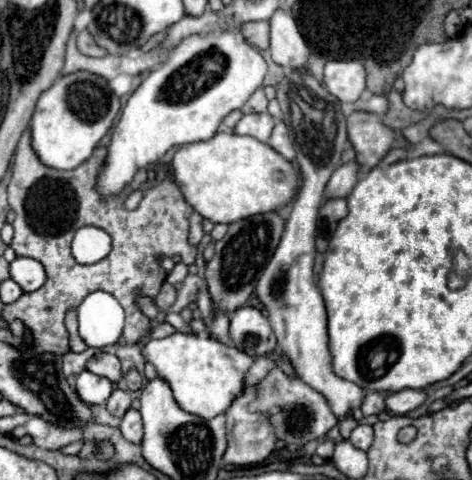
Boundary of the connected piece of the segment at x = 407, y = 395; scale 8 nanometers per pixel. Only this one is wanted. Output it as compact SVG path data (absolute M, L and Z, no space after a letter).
M403 389L397 393L389 393L385 397L385 407L393 415L405 415L407 411L419 407L425 401L427 393L425 391L415 391L415 389Z

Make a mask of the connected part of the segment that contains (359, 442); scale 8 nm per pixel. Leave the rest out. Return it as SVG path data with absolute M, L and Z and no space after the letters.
M359 423L359 425L353 429L349 441L351 441L357 449L367 451L367 449L371 447L371 443L373 443L373 427L371 427L369 423Z

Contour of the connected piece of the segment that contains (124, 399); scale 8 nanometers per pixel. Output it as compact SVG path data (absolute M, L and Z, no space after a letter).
M115 389L115 391L111 393L111 397L107 399L105 405L107 405L107 411L109 411L111 415L115 415L115 417L123 417L125 411L131 407L131 397L129 397L127 391Z

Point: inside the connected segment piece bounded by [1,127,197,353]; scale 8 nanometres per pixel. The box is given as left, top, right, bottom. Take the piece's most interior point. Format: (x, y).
(50, 205)

